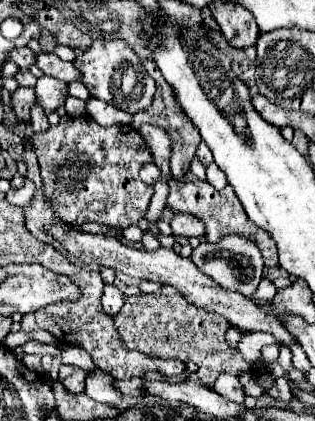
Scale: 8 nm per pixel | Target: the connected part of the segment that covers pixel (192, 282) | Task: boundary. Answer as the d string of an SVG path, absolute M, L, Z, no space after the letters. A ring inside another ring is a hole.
M46 225L46 233L50 233L54 239L58 239L74 257L78 257L82 263L98 265L98 267L110 267L114 271L120 271L130 277L146 279L146 281L158 281L158 283L168 283L174 285L190 303L194 303L200 309L206 309L210 313L218 313L226 317L232 325L240 327L242 331L264 331L270 333L276 341L280 341L286 347L298 345L294 335L290 335L284 325L270 313L264 313L258 305L254 305L248 297L242 297L242 293L226 291L220 285L216 285L210 277L202 275L192 259L184 259L172 249L156 249L156 251L144 251L144 249L134 249L130 245L120 243L114 237L108 235L92 235L92 233L82 233L76 229L66 229L62 225Z

